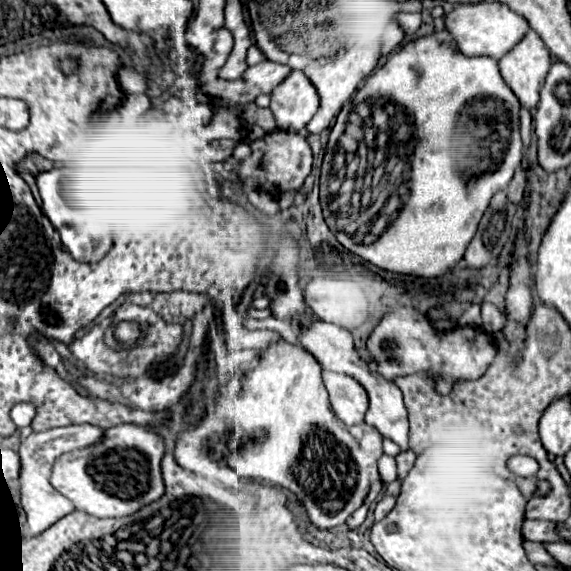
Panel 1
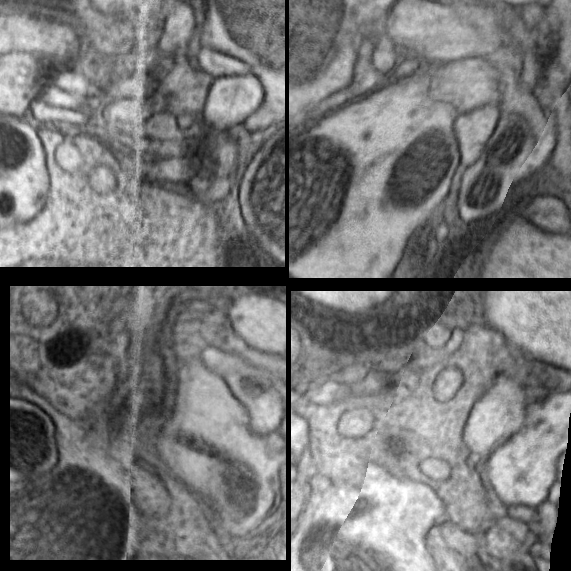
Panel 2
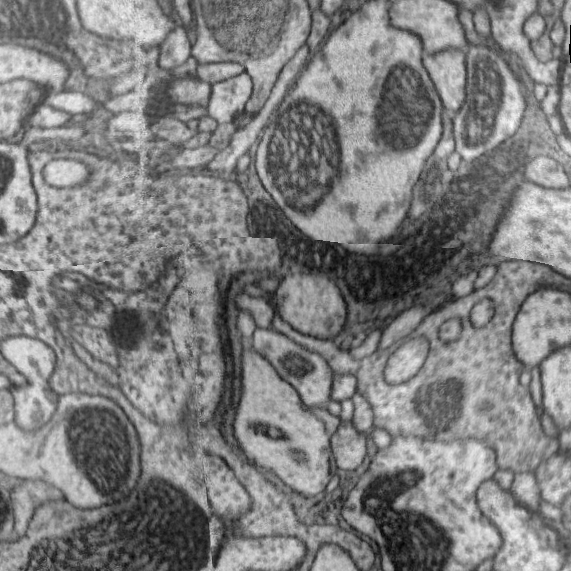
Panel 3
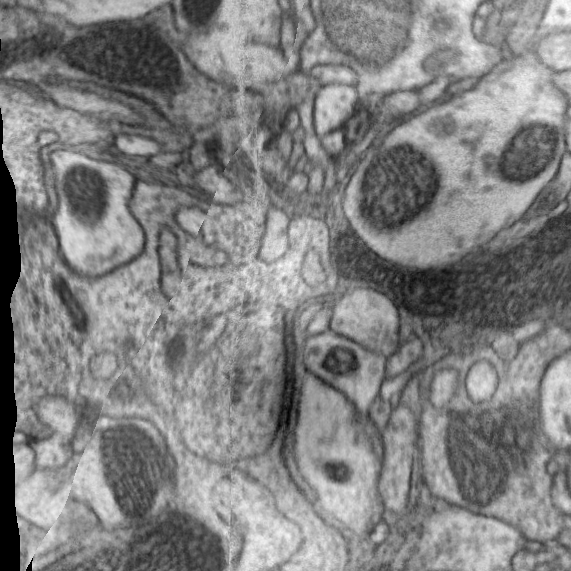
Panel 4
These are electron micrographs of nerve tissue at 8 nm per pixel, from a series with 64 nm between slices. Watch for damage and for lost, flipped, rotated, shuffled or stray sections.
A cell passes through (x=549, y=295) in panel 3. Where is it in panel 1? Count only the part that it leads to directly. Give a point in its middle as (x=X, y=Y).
(x=560, y=431)

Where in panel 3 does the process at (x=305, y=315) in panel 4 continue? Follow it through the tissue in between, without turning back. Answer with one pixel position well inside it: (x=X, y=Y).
(x=245, y=326)

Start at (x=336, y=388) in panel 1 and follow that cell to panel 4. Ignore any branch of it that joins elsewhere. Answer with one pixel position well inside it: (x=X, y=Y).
(x=343, y=362)

